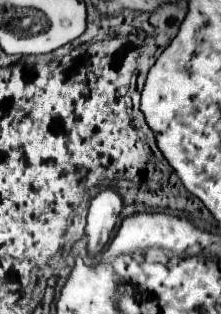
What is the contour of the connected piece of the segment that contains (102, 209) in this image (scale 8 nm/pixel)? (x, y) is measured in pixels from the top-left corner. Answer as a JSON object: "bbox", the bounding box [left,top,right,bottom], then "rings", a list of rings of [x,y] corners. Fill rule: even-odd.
{"bbox":[85,189,123,257],"rings":[[[105,189],[91,201],[85,225],[89,257],[95,257],[107,245],[121,209],[123,209],[121,195],[115,189]]]}

